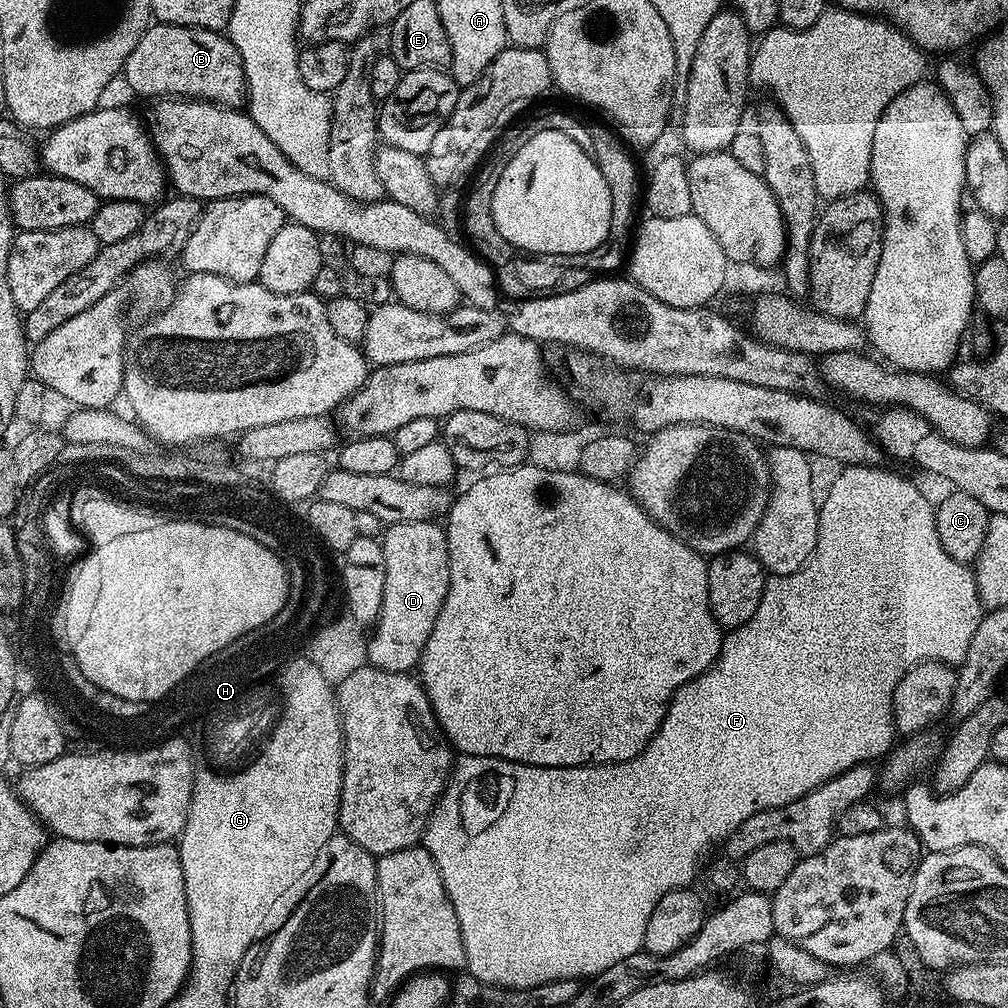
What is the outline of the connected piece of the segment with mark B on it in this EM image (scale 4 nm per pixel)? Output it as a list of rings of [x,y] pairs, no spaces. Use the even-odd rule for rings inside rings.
[[[153,23],[130,50],[122,80],[140,96],[152,98],[199,98],[225,106],[240,106],[246,100],[244,63],[227,35],[205,28]]]

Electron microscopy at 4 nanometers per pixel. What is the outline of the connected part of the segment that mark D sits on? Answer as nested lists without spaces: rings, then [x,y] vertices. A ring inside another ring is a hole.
[[[421,522],[415,525],[416,536],[383,537],[384,569],[386,586],[380,607],[380,615],[375,621],[371,634],[367,637],[367,663],[374,668],[391,672],[411,673],[419,665],[420,655],[426,646],[426,638],[442,610],[442,602],[450,586],[450,558],[448,557],[448,533],[436,522]]]

